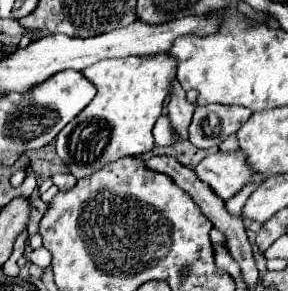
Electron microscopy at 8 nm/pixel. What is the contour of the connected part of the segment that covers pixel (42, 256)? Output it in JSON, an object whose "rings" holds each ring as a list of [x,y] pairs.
{"rings":[[[40,247],[40,249],[36,249],[36,251],[32,251],[28,259],[30,259],[30,263],[34,263],[34,265],[38,265],[38,267],[42,267],[42,269],[46,269],[46,267],[50,265],[50,261],[52,261],[52,255],[48,253],[48,249],[44,249],[44,247]]]}

